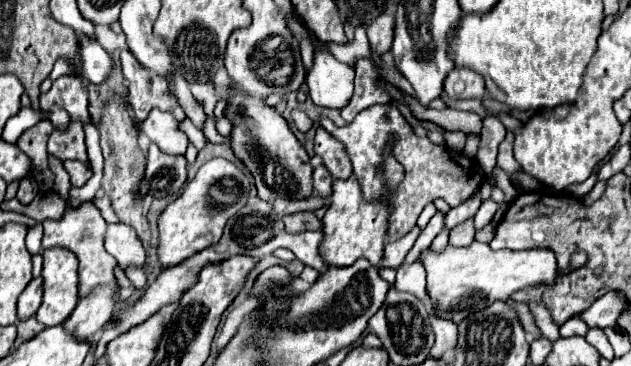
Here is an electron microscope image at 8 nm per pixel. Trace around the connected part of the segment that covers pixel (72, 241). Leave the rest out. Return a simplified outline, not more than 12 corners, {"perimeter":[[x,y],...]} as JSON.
{"perimeter":[[92,200],[44,220],[42,246],[80,260],[78,296],[116,284],[108,224]]}

